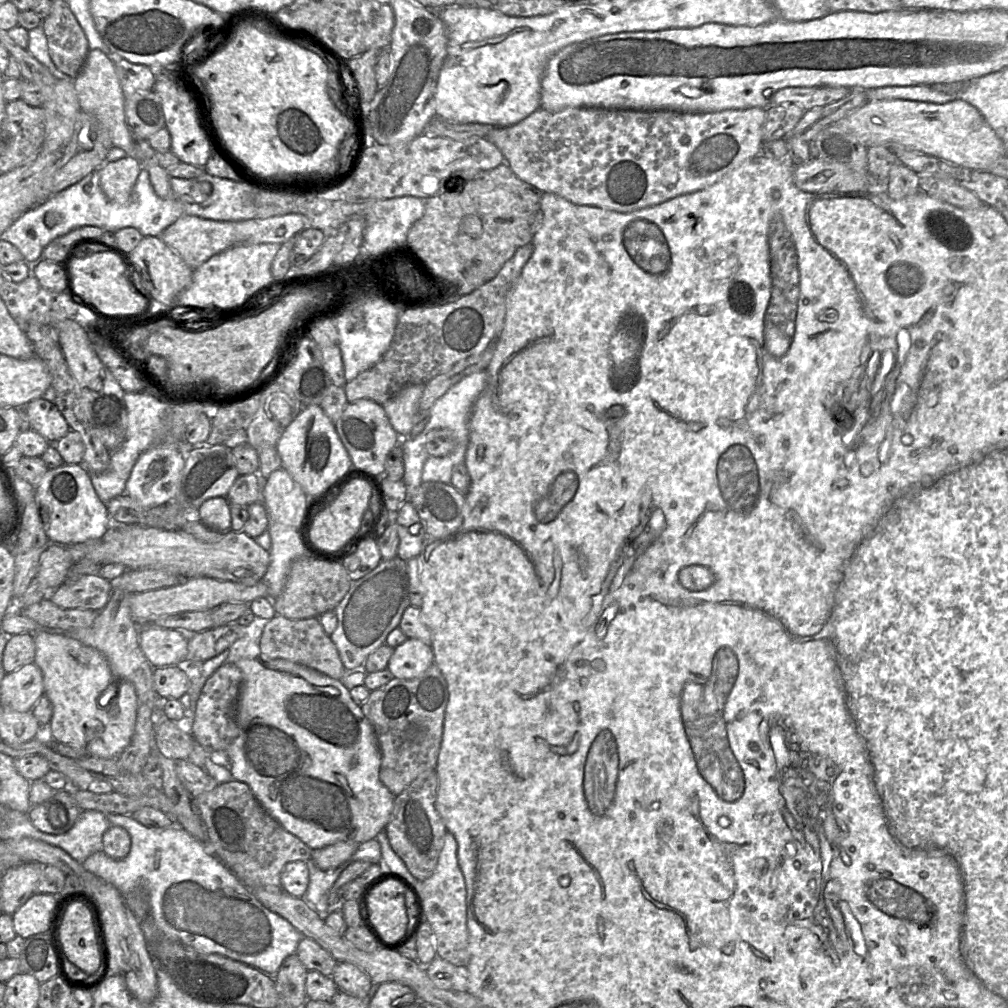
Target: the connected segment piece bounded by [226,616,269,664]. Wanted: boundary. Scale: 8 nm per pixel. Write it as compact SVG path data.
M254 616L253 621L248 626L241 626L241 635L231 646L226 662L234 664L243 658L259 658L261 655L260 639L268 621L267 619Z

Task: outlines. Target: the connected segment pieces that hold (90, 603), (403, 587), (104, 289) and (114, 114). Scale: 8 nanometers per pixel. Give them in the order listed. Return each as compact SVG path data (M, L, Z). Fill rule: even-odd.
M97 573L82 576L75 582L64 582L49 593L49 600L62 609L99 612L108 603L113 591L111 582Z
M398 556L381 562L368 574L353 580L350 589L335 607L337 627L330 635L344 668L343 685L348 689L363 685L366 673L347 673L361 665L369 654L385 643L388 634L399 626L405 609L410 606L407 560Z
M96 249L74 255L69 260L75 291L108 314L136 313L145 305L145 299L127 281L120 258L110 250Z
M90 50L83 68L73 79L73 83L81 110L91 114L107 129L113 146L123 149L129 156L134 156L139 160L142 168L147 169L154 191L160 198L173 198L173 189L170 183L171 176L160 165L156 157L156 151L147 140L136 138L126 121L125 96L116 73L115 64L100 50Z

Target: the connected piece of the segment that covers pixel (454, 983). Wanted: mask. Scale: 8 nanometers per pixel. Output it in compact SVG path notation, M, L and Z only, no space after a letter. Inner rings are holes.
M436 956L425 966L425 970L436 987L444 990L467 991L467 967L451 964Z

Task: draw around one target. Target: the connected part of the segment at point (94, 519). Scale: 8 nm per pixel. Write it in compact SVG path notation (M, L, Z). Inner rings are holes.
M64 464L48 470L35 487L35 501L51 544L70 546L98 539L112 524L106 505L97 496L91 474L83 464Z

